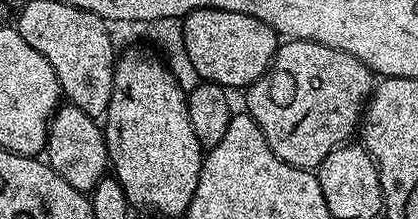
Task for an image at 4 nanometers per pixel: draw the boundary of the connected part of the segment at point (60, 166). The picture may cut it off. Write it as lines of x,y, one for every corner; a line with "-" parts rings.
70,103
60,104
47,128
47,148
45,160
69,187
77,187
77,191
92,194
94,188
108,176
107,144
103,138
100,122
94,117
85,115
81,107

